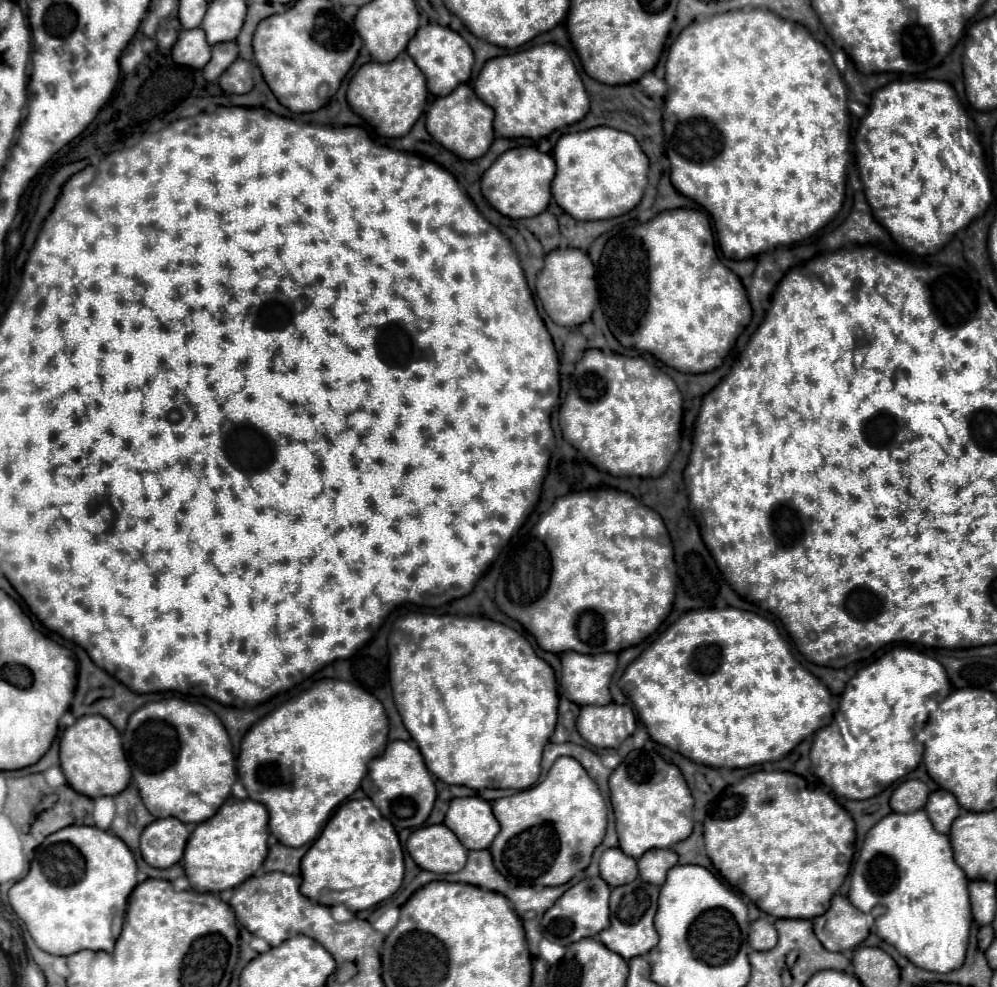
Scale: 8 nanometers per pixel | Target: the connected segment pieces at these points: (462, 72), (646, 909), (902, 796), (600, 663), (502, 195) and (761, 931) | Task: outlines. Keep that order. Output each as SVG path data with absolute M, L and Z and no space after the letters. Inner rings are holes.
M429 23L425 27L419 27L413 41L409 41L409 45L407 45L407 53L413 57L417 67L423 71L429 93L433 93L437 97L449 95L457 85L467 83L471 77L473 51L465 43L465 39L449 27L443 27L437 23Z
M641 879L613 889L611 891L611 927L599 933L599 939L603 941L603 945L619 953L623 959L649 953L659 941L657 931L653 927L653 917L657 911L657 897L659 897L659 887L645 883Z
M907 779L903 781L891 795L891 809L895 813L911 813L925 807L929 789L919 779Z
M575 651L561 653L561 689L577 705L609 705L609 683L617 669L615 653L581 655Z
M515 147L495 159L495 163L483 173L481 191L483 197L503 215L511 219L535 217L543 213L551 201L551 181L555 177L555 161L551 155L537 151L535 147Z
M757 919L751 923L749 931L749 945L755 951L769 951L777 943L777 931L767 919Z

